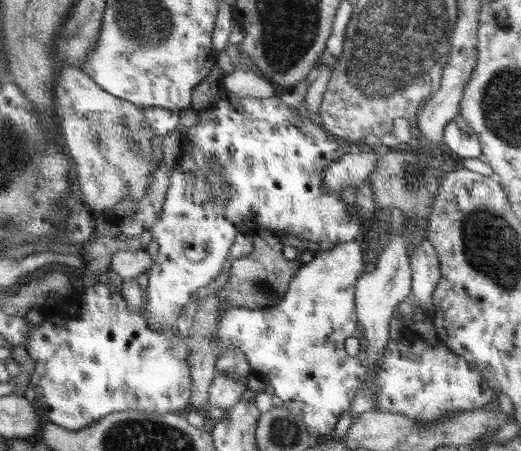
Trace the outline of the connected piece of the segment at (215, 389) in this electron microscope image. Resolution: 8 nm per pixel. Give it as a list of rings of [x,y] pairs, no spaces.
[[[216,372],[208,389],[208,404],[221,409],[235,405],[247,391],[247,381],[227,376],[225,372]]]

